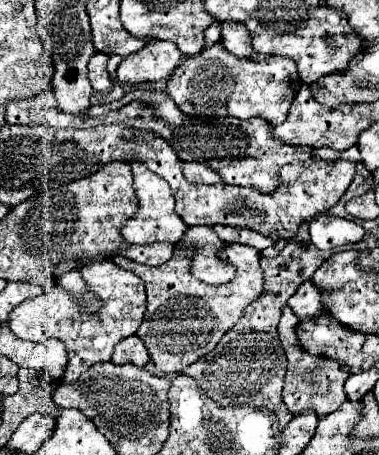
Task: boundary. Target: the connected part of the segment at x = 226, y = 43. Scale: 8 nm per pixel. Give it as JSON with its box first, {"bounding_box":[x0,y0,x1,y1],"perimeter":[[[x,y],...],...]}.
{"bounding_box":[220,20,254,58],"perimeter":[[[226,20],[220,24],[220,32],[222,32],[222,46],[238,56],[238,58],[246,58],[246,56],[252,56],[254,50],[250,50],[250,34],[246,30],[246,26],[242,26],[240,22],[232,22],[232,20]]]}

